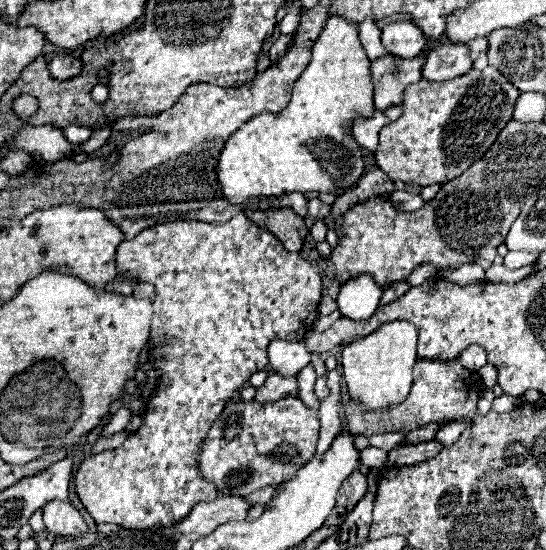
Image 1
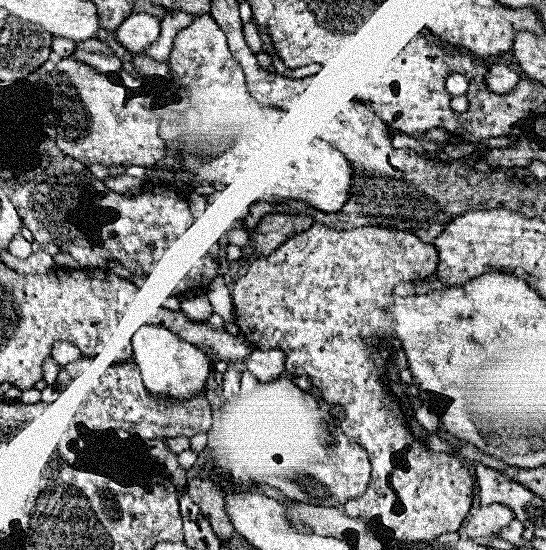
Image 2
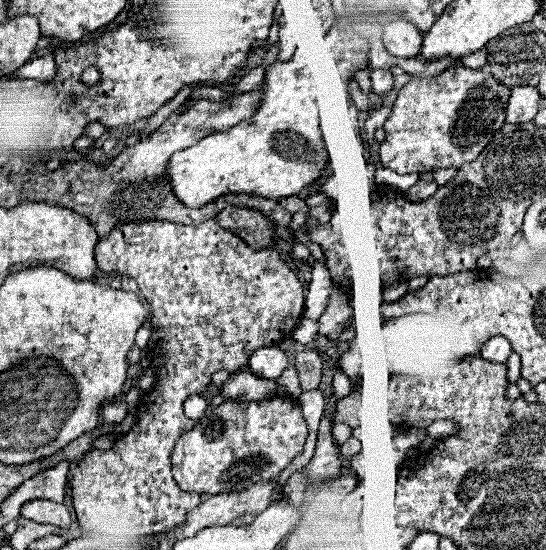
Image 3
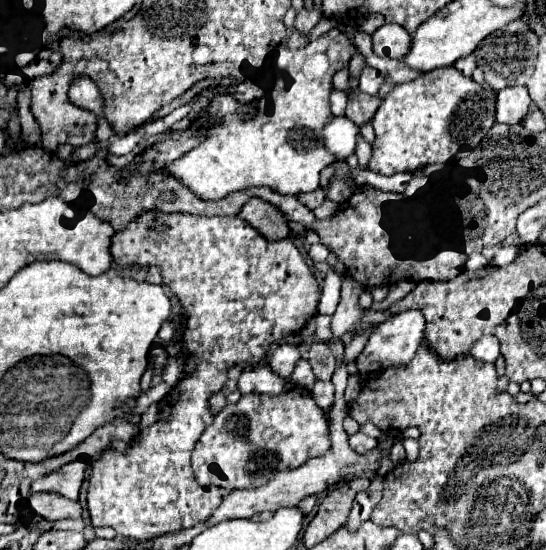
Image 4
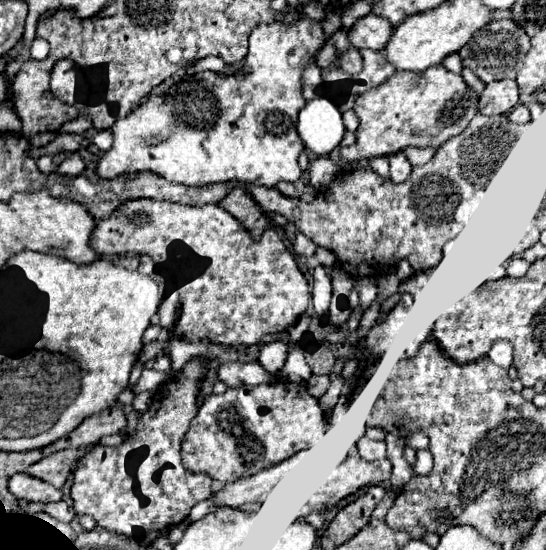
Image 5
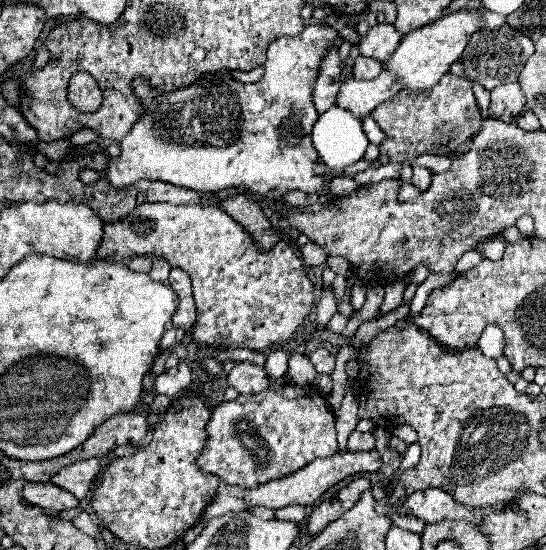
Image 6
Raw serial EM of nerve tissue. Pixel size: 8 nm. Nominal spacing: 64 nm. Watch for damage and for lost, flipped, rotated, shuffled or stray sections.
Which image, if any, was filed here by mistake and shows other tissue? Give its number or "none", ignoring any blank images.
none

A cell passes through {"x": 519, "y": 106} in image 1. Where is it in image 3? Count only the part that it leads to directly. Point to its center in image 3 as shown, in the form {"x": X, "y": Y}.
{"x": 525, "y": 105}

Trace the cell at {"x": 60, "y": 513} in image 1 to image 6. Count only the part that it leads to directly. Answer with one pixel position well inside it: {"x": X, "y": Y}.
{"x": 45, "y": 496}

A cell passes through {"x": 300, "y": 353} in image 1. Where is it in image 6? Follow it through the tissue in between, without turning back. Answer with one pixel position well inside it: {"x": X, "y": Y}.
{"x": 277, "y": 364}

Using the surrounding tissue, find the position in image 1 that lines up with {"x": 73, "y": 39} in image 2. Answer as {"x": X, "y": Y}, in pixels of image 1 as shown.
{"x": 462, "y": 47}

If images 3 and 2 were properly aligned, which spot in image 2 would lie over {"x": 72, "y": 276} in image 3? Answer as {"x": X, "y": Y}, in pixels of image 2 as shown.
{"x": 464, "y": 278}

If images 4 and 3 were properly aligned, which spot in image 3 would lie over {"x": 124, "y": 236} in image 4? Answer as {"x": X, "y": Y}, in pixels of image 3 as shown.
{"x": 104, "y": 240}

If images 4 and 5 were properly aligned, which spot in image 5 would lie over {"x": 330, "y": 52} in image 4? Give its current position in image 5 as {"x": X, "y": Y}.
{"x": 312, "y": 40}

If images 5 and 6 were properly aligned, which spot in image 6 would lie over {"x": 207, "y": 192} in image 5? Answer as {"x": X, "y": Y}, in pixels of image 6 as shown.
{"x": 219, "y": 200}

